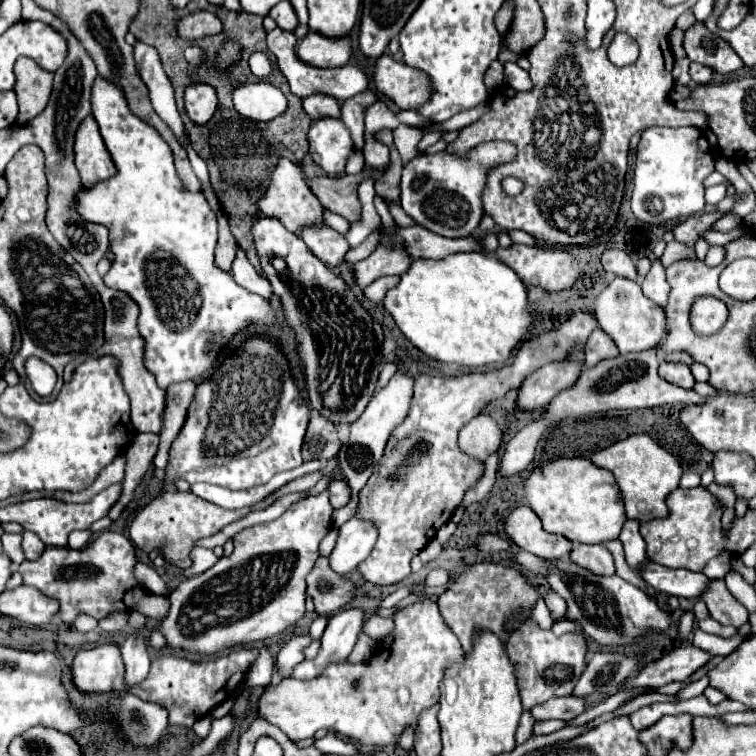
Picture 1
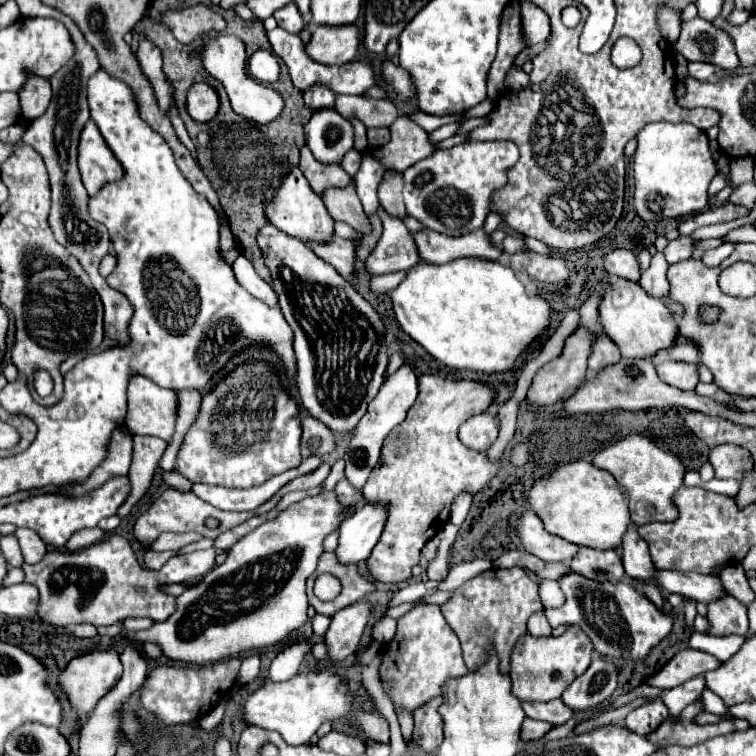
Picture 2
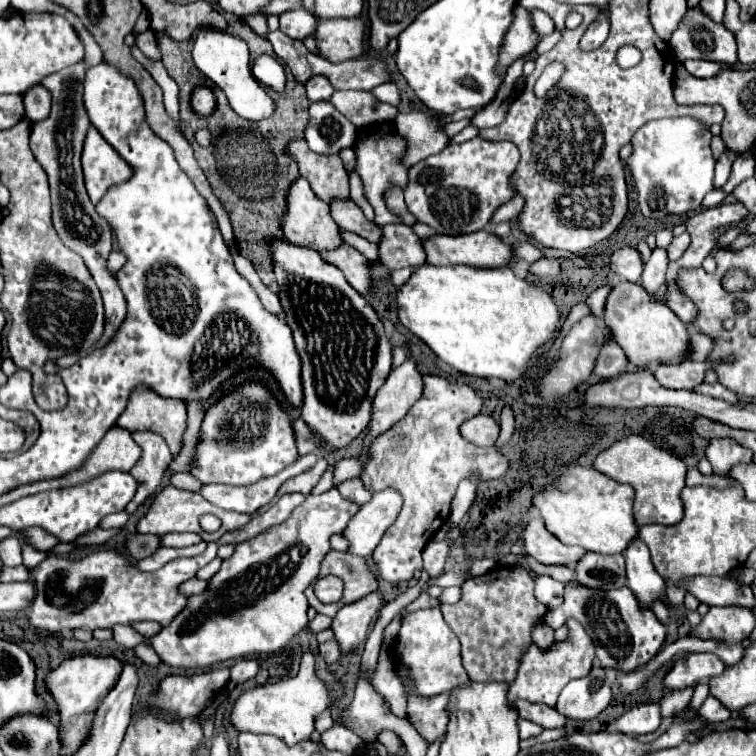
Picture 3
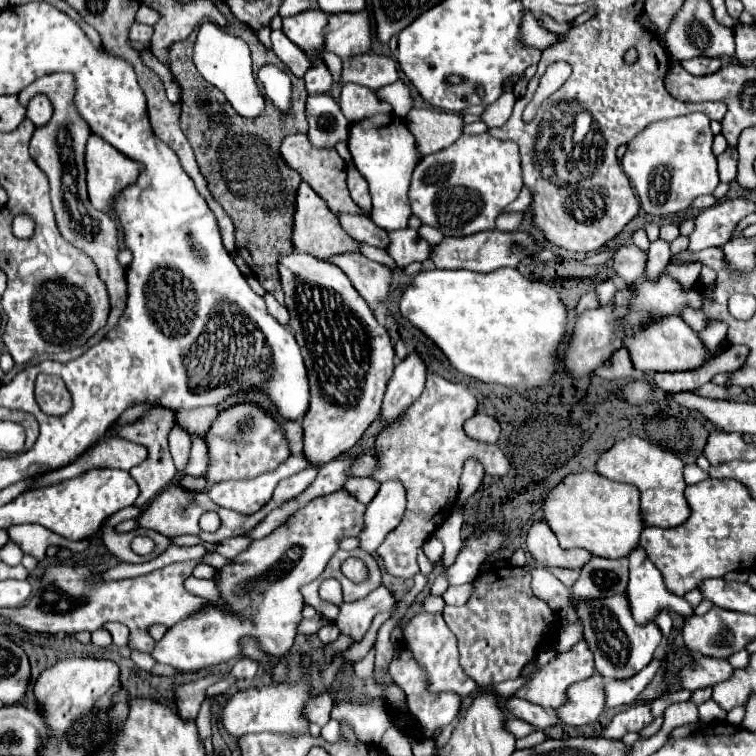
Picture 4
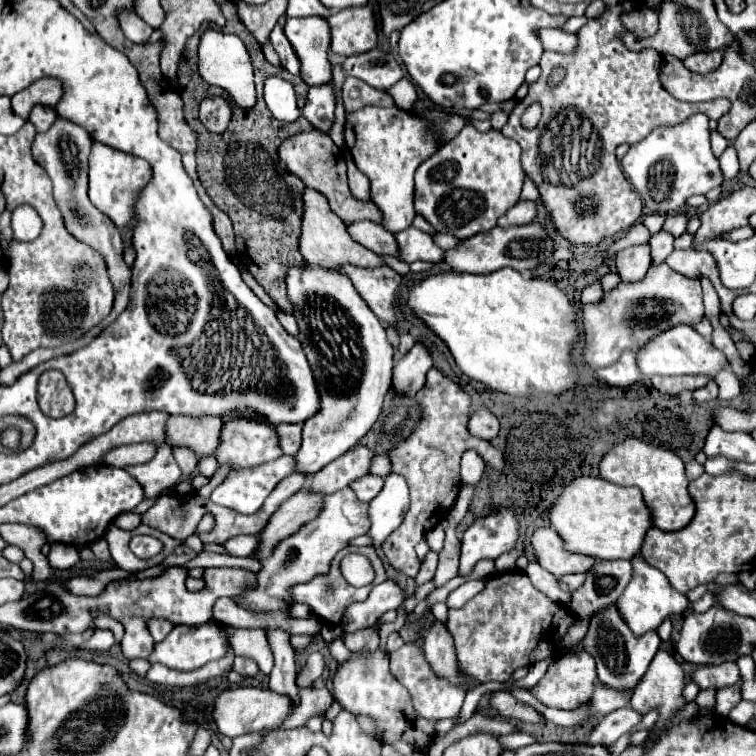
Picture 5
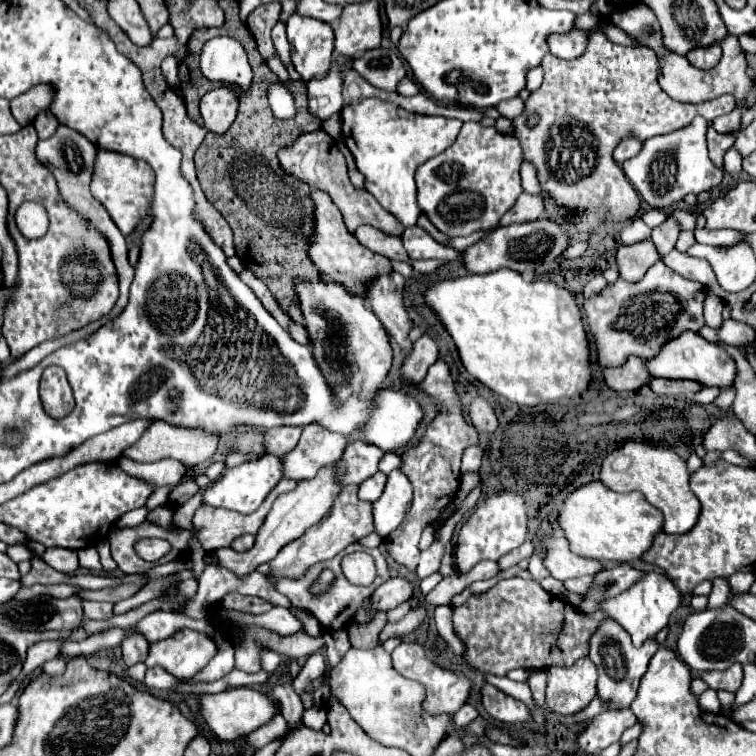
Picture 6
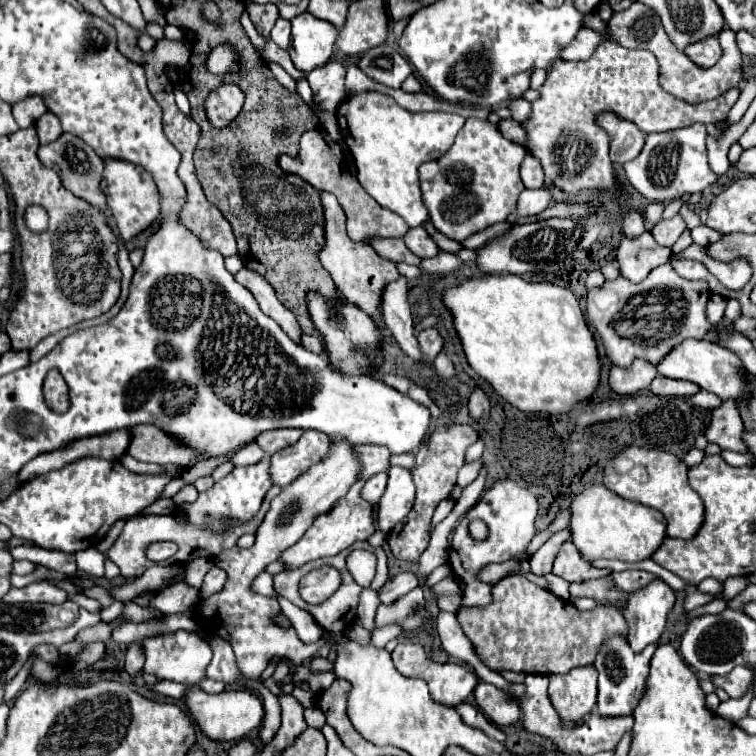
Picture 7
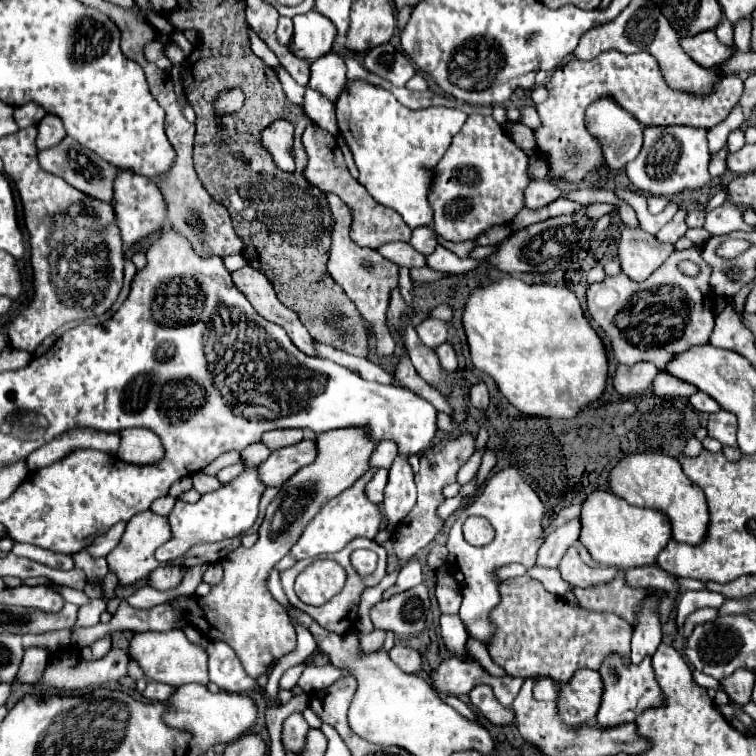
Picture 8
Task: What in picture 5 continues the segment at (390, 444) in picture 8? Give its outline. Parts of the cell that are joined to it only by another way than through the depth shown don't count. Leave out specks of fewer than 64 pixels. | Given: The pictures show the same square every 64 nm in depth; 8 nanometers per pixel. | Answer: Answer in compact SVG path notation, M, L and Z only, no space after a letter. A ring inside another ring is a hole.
M354 446L344 456L330 462L330 466L320 470L314 478L308 478L308 488L324 490L326 494L332 494L332 492L348 486L356 478L366 476L370 470L372 458L374 458L374 452L370 448Z

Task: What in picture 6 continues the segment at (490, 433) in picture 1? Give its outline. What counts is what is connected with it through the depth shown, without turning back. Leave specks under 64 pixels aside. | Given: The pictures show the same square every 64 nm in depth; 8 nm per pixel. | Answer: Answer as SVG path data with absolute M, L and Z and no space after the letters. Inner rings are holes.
M476 396L470 402L470 420L472 420L474 428L484 434L490 434L498 428L498 418L496 418L492 406L482 396Z

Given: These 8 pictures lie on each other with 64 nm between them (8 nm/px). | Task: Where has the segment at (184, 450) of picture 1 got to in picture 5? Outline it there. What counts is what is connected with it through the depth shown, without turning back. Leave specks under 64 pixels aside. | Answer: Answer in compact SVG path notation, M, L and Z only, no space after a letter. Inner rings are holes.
M226 420L222 428L222 442L216 450L220 464L230 462L232 468L258 466L280 458L274 428L260 420Z

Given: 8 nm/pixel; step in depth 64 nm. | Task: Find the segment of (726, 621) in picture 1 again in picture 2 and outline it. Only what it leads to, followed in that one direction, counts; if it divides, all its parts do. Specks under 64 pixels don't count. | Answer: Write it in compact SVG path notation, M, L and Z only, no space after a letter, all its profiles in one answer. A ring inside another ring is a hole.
M734 596L724 598L722 602L712 602L708 606L708 616L706 618L708 618L708 624L710 624L710 628L706 630L706 634L714 634L714 636L730 636L730 634L746 636L748 634L748 610Z

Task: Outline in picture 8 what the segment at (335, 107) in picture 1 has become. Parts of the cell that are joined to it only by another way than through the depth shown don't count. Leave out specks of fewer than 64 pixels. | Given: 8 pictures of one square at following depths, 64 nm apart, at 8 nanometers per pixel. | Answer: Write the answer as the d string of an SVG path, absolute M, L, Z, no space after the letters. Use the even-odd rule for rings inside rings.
M310 10L294 16L294 36L290 48L298 58L306 58L308 62L318 60L332 50L334 38L336 26L320 12Z

